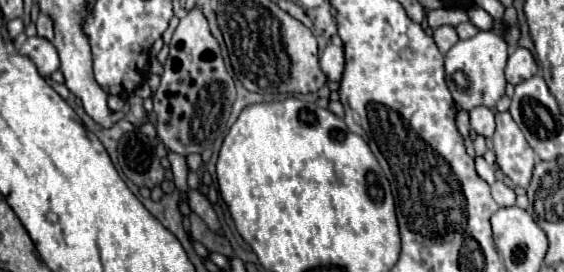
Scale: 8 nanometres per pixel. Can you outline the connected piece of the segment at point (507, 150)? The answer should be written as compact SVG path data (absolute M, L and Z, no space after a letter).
M507 111L495 113L495 121L497 129L493 135L493 151L497 155L497 165L513 181L513 185L525 189L531 181L535 153Z

